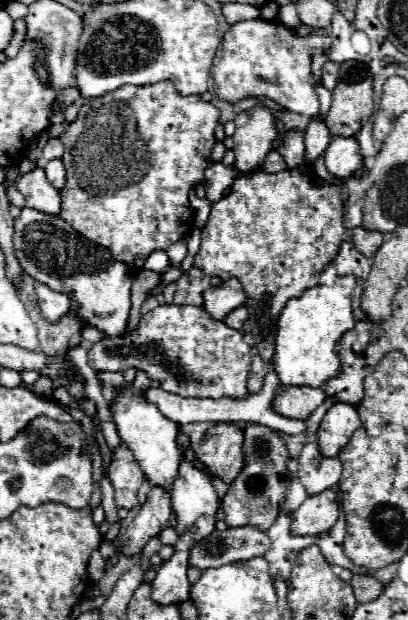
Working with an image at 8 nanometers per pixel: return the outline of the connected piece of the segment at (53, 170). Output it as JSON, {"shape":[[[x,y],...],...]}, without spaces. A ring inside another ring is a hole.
{"shape":[[[49,160],[45,164],[45,174],[47,174],[47,180],[53,184],[53,188],[61,190],[65,186],[65,168],[61,160]]]}

